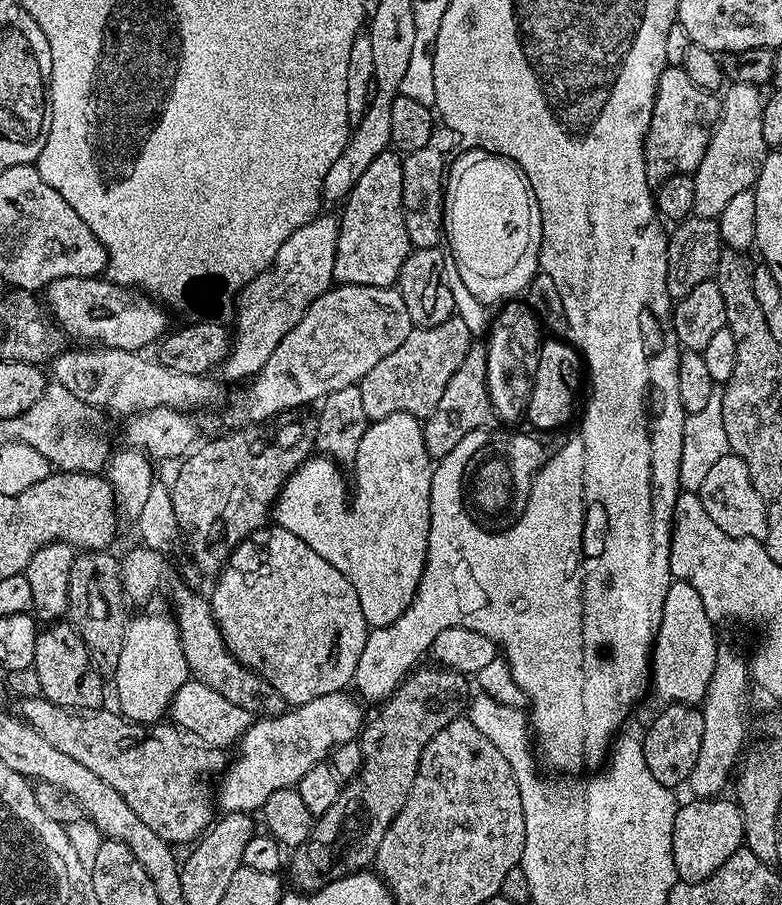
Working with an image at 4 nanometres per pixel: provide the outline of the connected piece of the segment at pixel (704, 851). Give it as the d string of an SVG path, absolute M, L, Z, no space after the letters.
M692 798L689 804L681 803L676 809L672 853L677 877L685 884L710 878L744 844L744 823L735 799Z

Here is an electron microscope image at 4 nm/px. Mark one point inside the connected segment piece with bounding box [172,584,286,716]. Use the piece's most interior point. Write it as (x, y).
(210, 661)

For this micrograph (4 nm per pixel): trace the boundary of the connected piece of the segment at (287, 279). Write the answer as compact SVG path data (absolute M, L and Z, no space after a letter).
M317 215L306 226L298 226L282 246L274 262L262 274L258 274L238 293L236 304L236 328L232 348L222 365L222 373L228 380L251 378L266 366L266 358L306 314L306 310L323 292L333 287L334 254L338 250L339 219L335 215Z

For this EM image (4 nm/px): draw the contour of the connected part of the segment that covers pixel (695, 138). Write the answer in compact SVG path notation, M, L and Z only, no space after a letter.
M665 67L660 76L656 105L652 108L652 124L648 128L648 139L644 141L648 175L656 182L667 176L695 173L718 119L717 97L694 83L683 67L672 67Z

